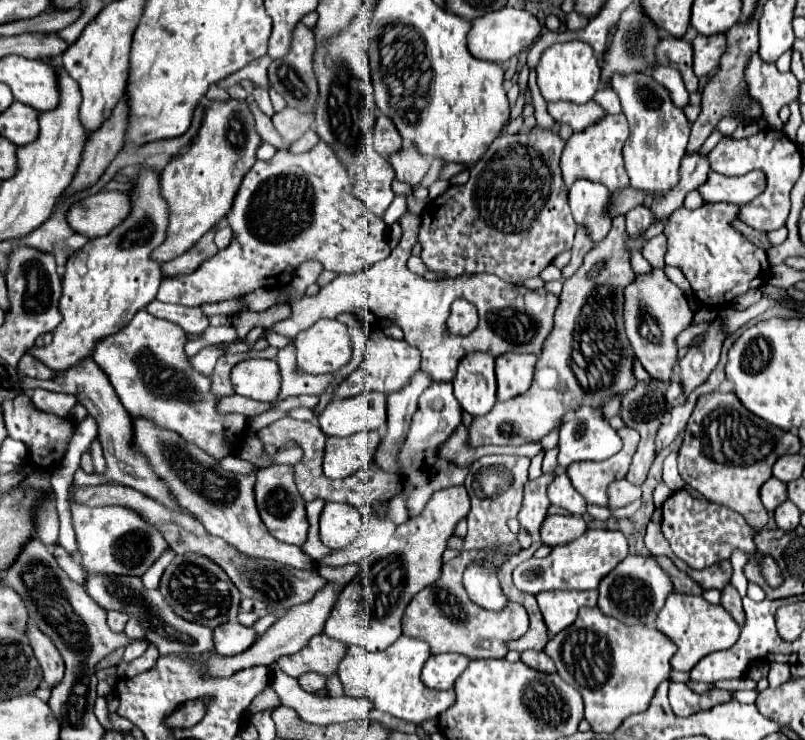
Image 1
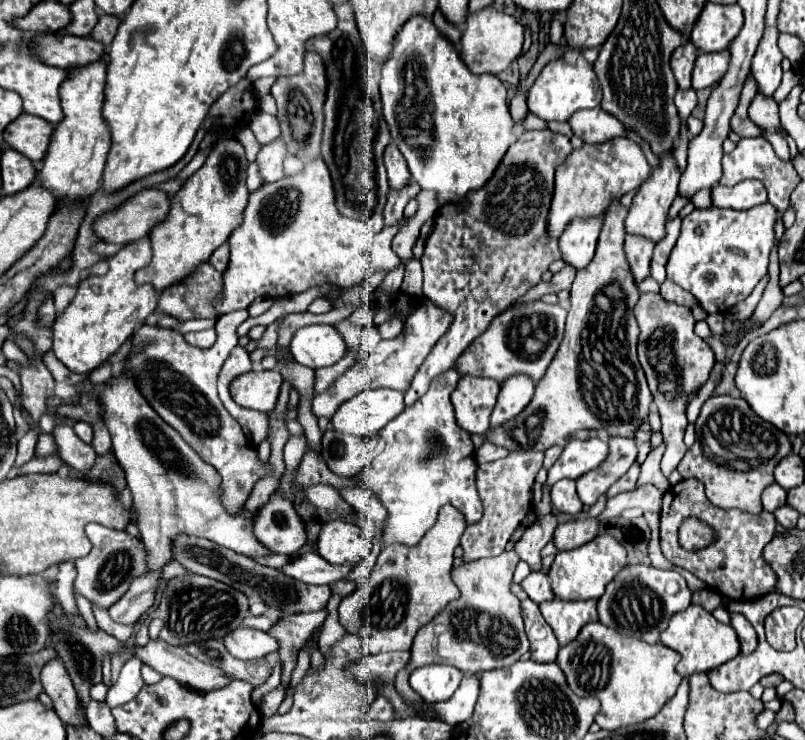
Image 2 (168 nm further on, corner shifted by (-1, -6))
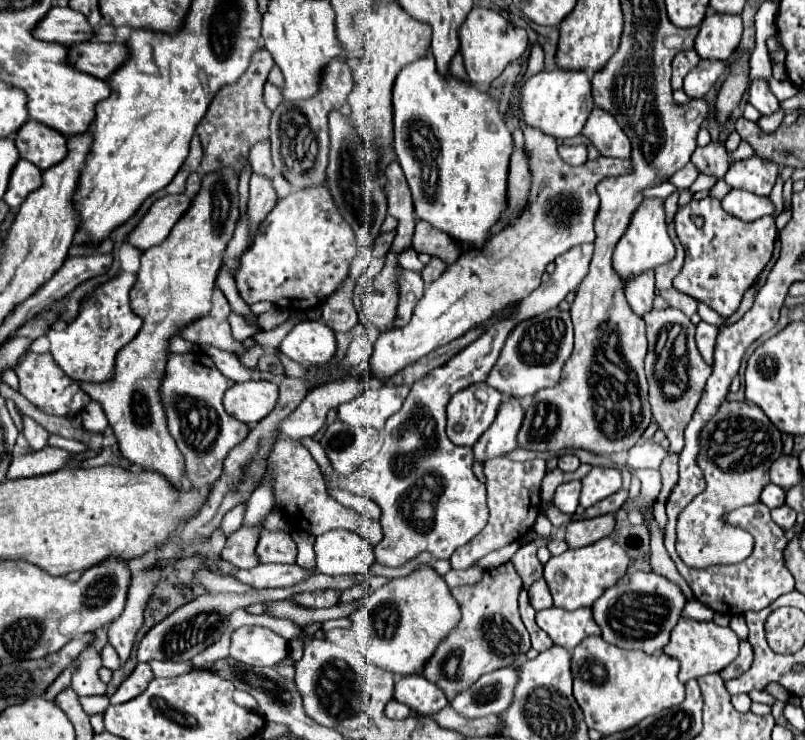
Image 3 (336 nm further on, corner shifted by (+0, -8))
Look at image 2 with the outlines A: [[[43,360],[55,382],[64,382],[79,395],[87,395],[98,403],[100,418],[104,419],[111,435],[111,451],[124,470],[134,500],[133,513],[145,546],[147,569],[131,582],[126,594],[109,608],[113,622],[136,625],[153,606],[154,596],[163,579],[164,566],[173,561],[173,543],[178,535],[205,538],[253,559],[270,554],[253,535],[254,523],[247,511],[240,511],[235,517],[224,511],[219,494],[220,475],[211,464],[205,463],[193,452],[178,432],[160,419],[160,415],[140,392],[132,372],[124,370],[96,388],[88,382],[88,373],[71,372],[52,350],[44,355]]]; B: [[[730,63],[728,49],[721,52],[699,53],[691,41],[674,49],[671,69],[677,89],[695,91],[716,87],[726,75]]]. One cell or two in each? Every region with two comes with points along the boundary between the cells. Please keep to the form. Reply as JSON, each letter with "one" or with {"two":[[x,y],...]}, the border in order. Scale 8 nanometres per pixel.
{"A":"one","B":{"two":[[699,53],[693,64],[690,76],[692,88]]}}

